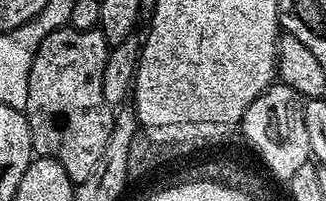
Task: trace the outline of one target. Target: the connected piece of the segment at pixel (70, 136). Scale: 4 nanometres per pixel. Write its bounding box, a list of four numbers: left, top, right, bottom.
[24,25,115,185]

